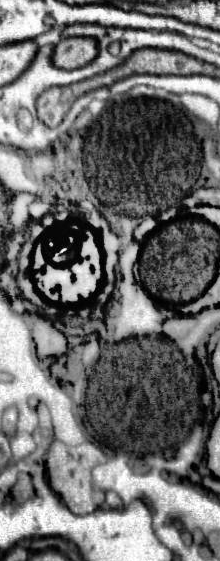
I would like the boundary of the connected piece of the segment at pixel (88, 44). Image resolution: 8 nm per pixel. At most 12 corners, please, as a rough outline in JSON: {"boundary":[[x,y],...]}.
{"boundary":[[68,37],[54,49],[54,65],[78,69],[98,55],[92,37]]}

